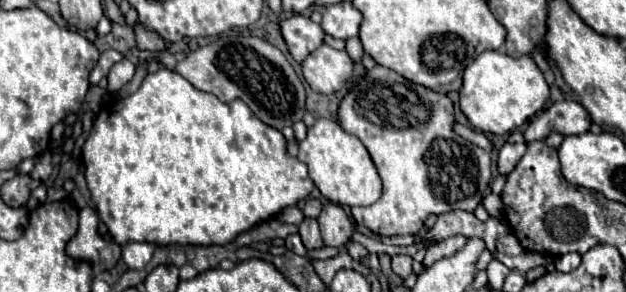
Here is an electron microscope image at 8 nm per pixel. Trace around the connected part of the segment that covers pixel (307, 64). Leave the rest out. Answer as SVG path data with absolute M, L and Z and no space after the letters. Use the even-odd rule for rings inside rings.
M323 43L305 57L301 67L305 81L313 91L333 93L351 77L353 61L345 51L337 51Z

